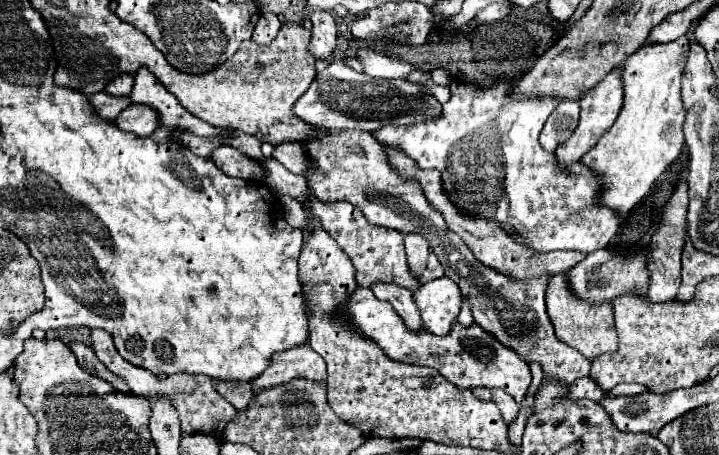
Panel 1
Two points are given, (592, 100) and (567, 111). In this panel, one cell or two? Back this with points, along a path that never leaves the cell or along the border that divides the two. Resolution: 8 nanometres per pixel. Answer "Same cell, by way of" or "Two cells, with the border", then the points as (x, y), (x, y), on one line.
Two cells, with the border (553, 153), (560, 144), (568, 140), (577, 128), (581, 112), (579, 102)

